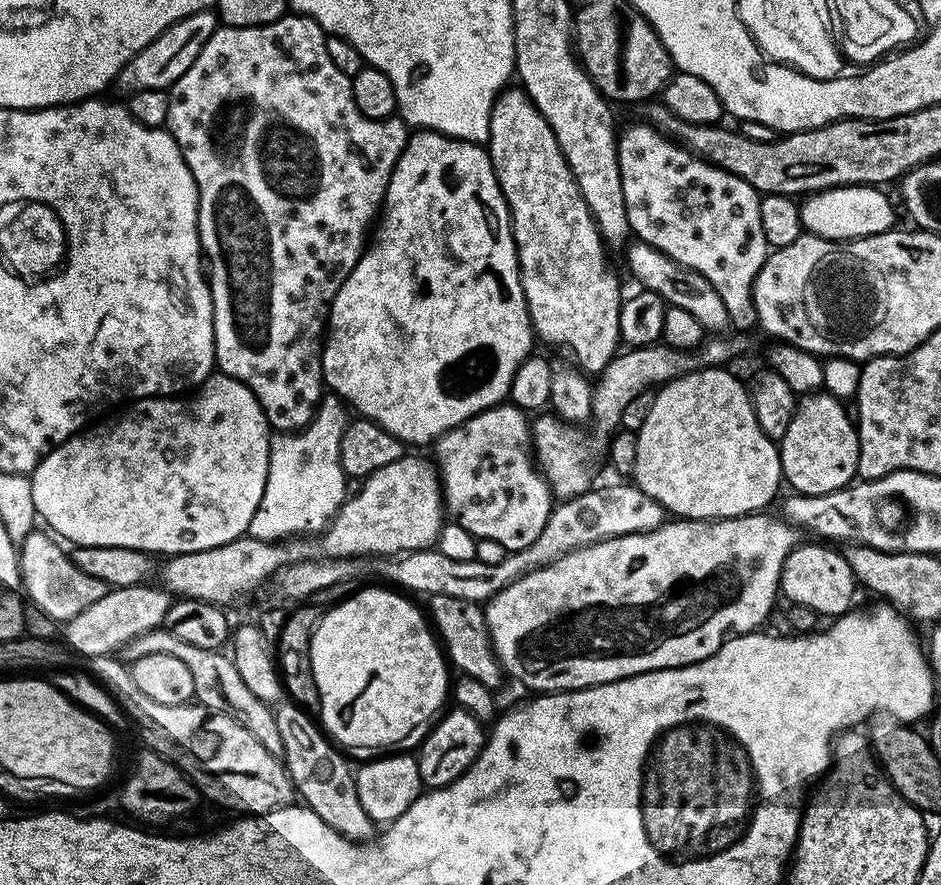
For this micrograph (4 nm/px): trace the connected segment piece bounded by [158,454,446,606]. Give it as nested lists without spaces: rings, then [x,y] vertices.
[[[406,454],[398,462],[390,462],[390,466],[382,466],[382,470],[374,470],[374,474],[363,477],[360,489],[349,495],[340,505],[328,527],[319,533],[318,538],[306,538],[289,542],[274,543],[259,540],[250,535],[239,536],[234,542],[226,542],[210,550],[182,552],[172,554],[159,569],[158,578],[165,592],[176,598],[201,600],[207,604],[229,606],[234,598],[248,595],[254,588],[271,581],[282,568],[290,564],[298,564],[313,558],[338,560],[341,558],[395,558],[405,552],[423,552],[431,549],[439,541],[440,531],[446,523],[446,492],[442,487],[442,476],[437,465],[431,459],[423,460],[420,456]]]

